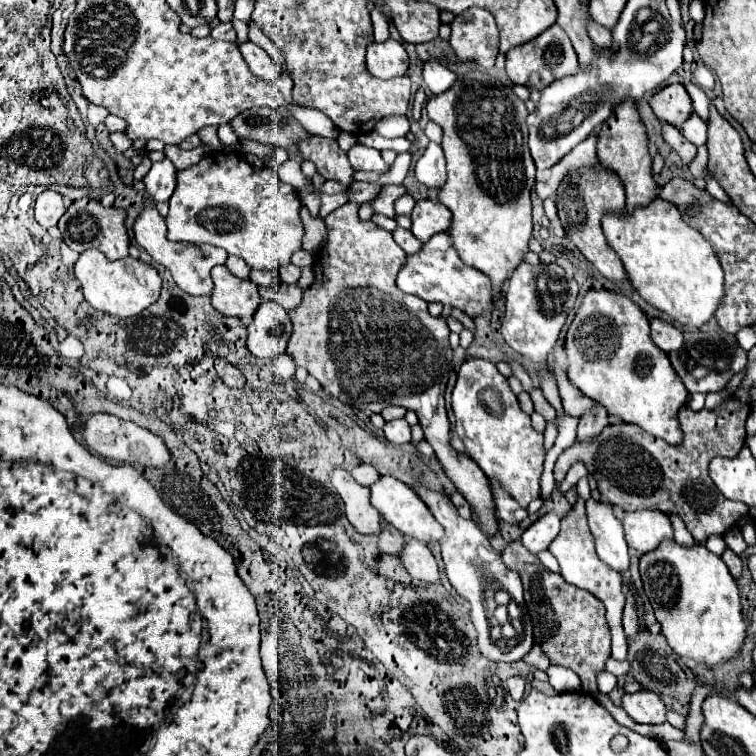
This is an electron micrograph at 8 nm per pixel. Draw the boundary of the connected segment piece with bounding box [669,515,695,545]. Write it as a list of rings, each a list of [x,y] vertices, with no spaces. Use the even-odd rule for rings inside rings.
[[[669,515],[669,519],[671,519],[671,525],[673,525],[673,535],[675,535],[675,541],[677,543],[681,543],[681,545],[695,545],[695,541],[693,541],[693,537],[691,537],[691,533],[687,531],[687,527],[683,525],[683,519],[681,517],[677,517],[677,515]]]

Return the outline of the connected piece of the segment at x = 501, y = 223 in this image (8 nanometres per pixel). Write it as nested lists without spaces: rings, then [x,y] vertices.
[[[469,71],[463,77],[457,77],[455,85],[451,85],[451,91],[447,89],[447,93],[439,93],[439,97],[433,95],[425,109],[429,119],[443,127],[441,147],[447,159],[449,179],[437,195],[439,201],[453,213],[453,245],[459,251],[463,263],[477,267],[493,281],[493,289],[497,293],[501,285],[511,277],[515,267],[523,261],[523,253],[529,249],[529,237],[533,235],[529,189],[535,185],[535,163],[527,147],[527,107],[513,93],[511,85],[489,73]]]

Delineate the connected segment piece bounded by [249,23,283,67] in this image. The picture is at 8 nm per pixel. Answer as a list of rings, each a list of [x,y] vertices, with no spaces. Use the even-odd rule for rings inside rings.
[[[255,23],[249,25],[249,39],[251,39],[255,45],[263,47],[263,49],[271,55],[271,59],[273,59],[279,67],[283,67],[283,53],[281,53],[281,49],[279,49]]]

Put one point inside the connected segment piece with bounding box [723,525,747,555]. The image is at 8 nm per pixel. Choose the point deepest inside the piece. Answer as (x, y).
(734, 540)

